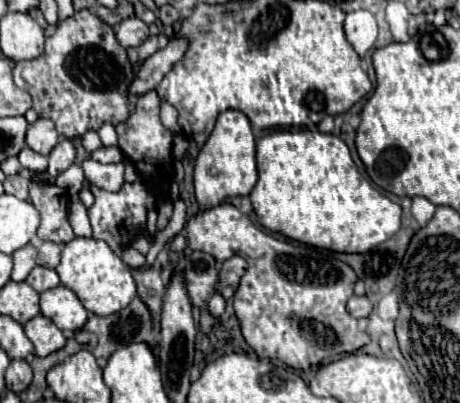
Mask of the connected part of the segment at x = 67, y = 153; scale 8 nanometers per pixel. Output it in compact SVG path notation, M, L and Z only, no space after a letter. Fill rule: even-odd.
M62 140L52 152L50 152L50 164L48 164L48 174L58 176L62 174L76 158L76 148L70 140Z

